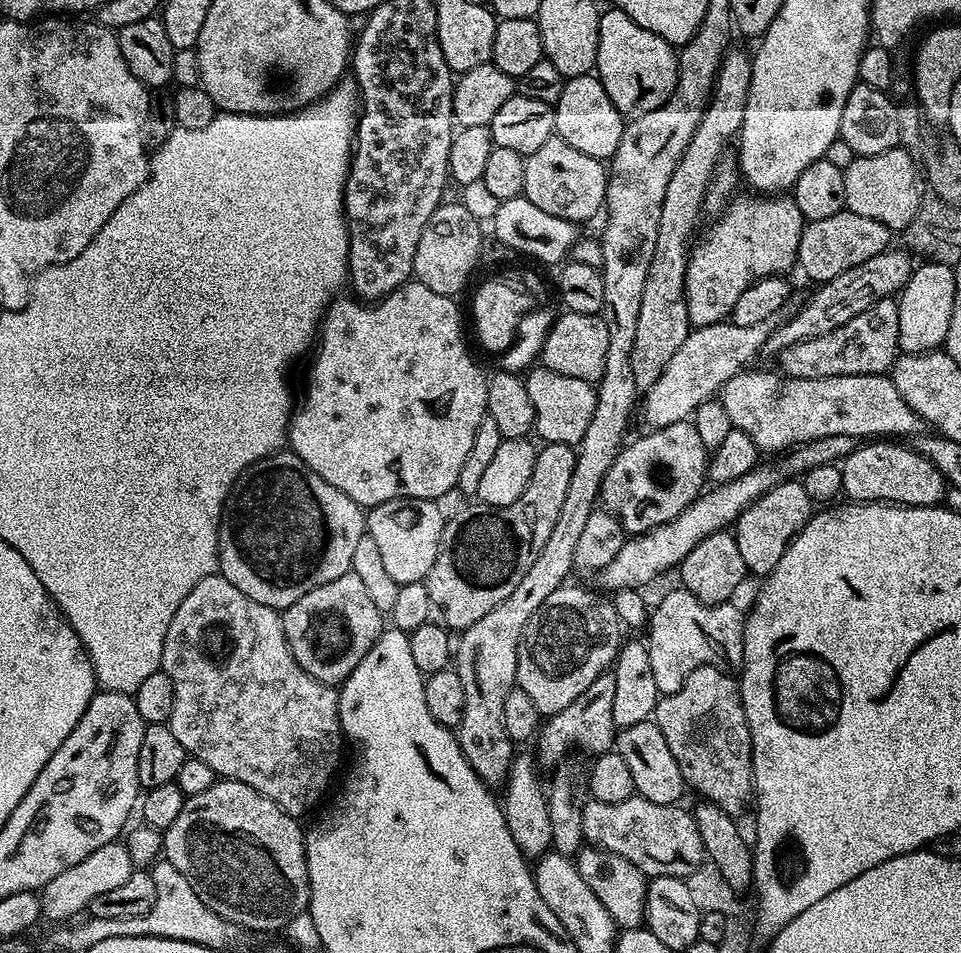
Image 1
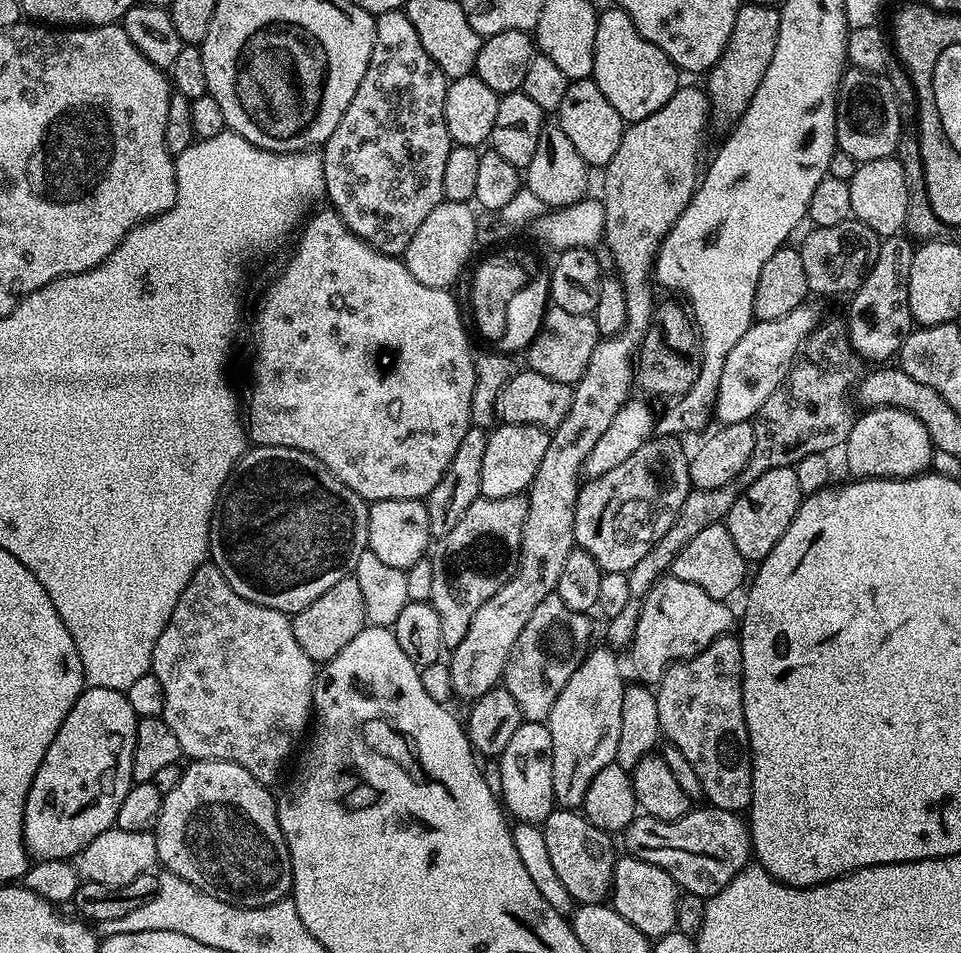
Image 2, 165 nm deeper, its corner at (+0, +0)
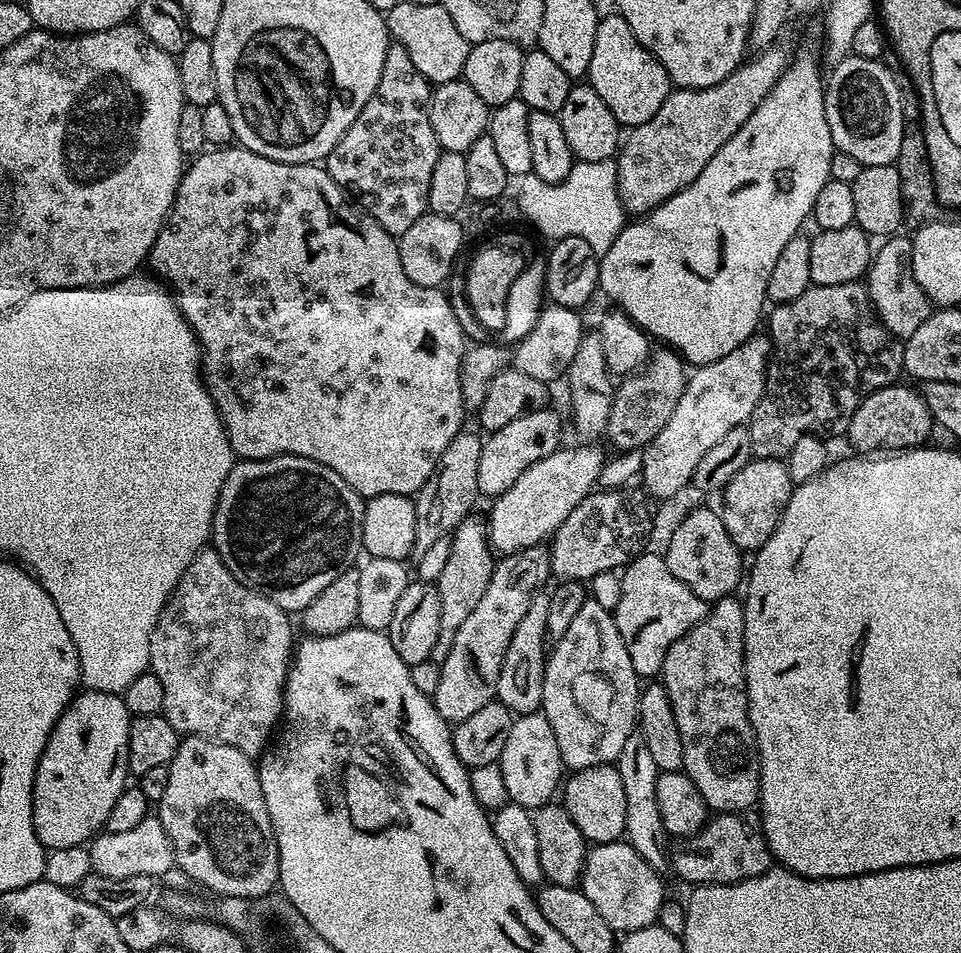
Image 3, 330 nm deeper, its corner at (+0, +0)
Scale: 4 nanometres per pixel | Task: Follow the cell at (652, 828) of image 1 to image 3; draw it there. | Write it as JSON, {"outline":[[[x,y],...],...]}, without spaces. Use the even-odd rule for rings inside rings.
{"outline":[[[755,811],[721,812],[713,815],[704,827],[692,836],[683,837],[684,852],[673,855],[671,867],[688,886],[737,884],[751,876],[760,876],[773,867],[772,851],[764,837],[760,817]]]}

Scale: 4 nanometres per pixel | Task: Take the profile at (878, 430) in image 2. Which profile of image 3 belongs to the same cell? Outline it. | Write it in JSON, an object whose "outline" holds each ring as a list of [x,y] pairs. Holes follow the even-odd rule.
{"outline":[[[904,382],[887,384],[872,392],[854,410],[846,439],[860,454],[895,454],[910,448],[919,448],[931,437],[934,421],[923,396],[915,387],[907,388]]]}

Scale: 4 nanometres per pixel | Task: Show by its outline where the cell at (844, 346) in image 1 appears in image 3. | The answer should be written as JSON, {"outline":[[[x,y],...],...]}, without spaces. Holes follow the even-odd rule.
{"outline":[[[897,234],[887,237],[881,244],[884,245],[875,249],[866,273],[868,299],[872,301],[876,319],[886,326],[886,330],[890,330],[892,336],[903,342],[932,315],[934,305],[922,286],[918,286],[918,278],[914,278],[911,239],[907,235],[904,237],[904,234]]]}

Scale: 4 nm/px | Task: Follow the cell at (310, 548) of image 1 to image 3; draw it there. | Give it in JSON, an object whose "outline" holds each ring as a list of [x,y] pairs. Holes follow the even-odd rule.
{"outline":[[[282,455],[265,460],[240,460],[233,463],[226,482],[222,482],[222,494],[218,494],[218,506],[212,519],[210,544],[238,582],[270,598],[282,611],[300,614],[338,574],[361,559],[364,505],[359,494],[342,482],[330,466],[322,466],[322,462]]]}

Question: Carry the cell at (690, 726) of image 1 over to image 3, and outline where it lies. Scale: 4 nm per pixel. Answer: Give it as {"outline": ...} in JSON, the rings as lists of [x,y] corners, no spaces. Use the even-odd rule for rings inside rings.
{"outline":[[[735,595],[724,596],[670,650],[666,650],[662,683],[682,734],[682,771],[698,786],[713,813],[747,812],[760,798],[760,755],[748,717],[748,687],[744,677],[744,605]]]}

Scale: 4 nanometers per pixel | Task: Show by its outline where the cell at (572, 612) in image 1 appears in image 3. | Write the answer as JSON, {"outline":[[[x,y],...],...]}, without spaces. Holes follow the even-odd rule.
{"outline":[[[547,591],[537,592],[526,609],[522,622],[518,622],[518,630],[514,630],[510,646],[506,646],[506,658],[502,658],[502,670],[498,674],[495,699],[503,703],[513,714],[532,714],[542,705],[546,649],[550,644],[546,618],[550,615],[551,601],[551,595]]]}

